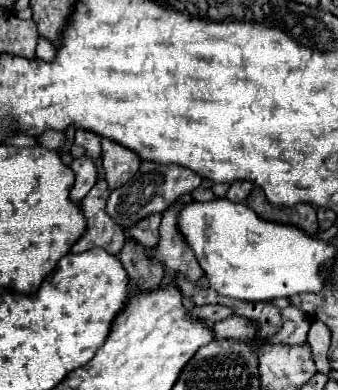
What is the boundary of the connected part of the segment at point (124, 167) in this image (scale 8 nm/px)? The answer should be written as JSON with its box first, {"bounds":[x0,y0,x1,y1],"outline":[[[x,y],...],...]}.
{"bounds":[102,142,140,190],"outline":[[[102,142],[102,166],[106,174],[106,182],[110,190],[120,188],[132,174],[136,174],[140,166],[140,158],[132,154],[132,150],[124,150],[116,146],[116,142]]]}

